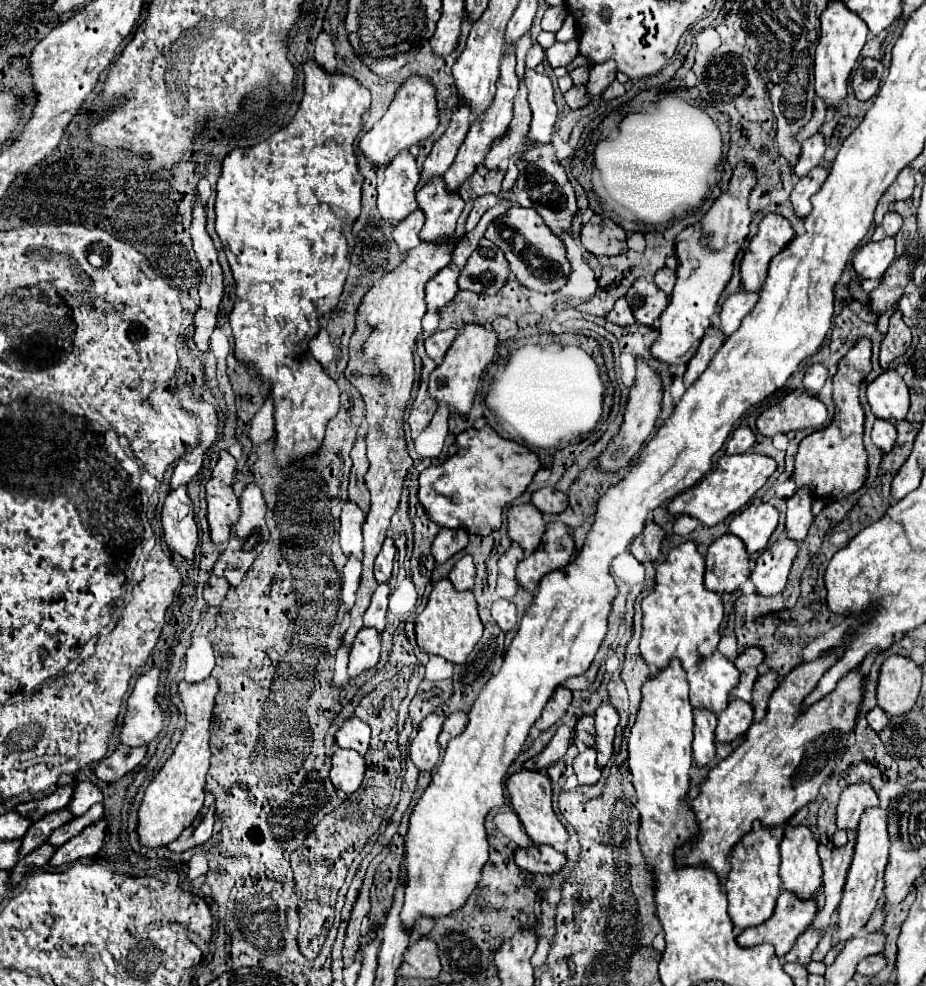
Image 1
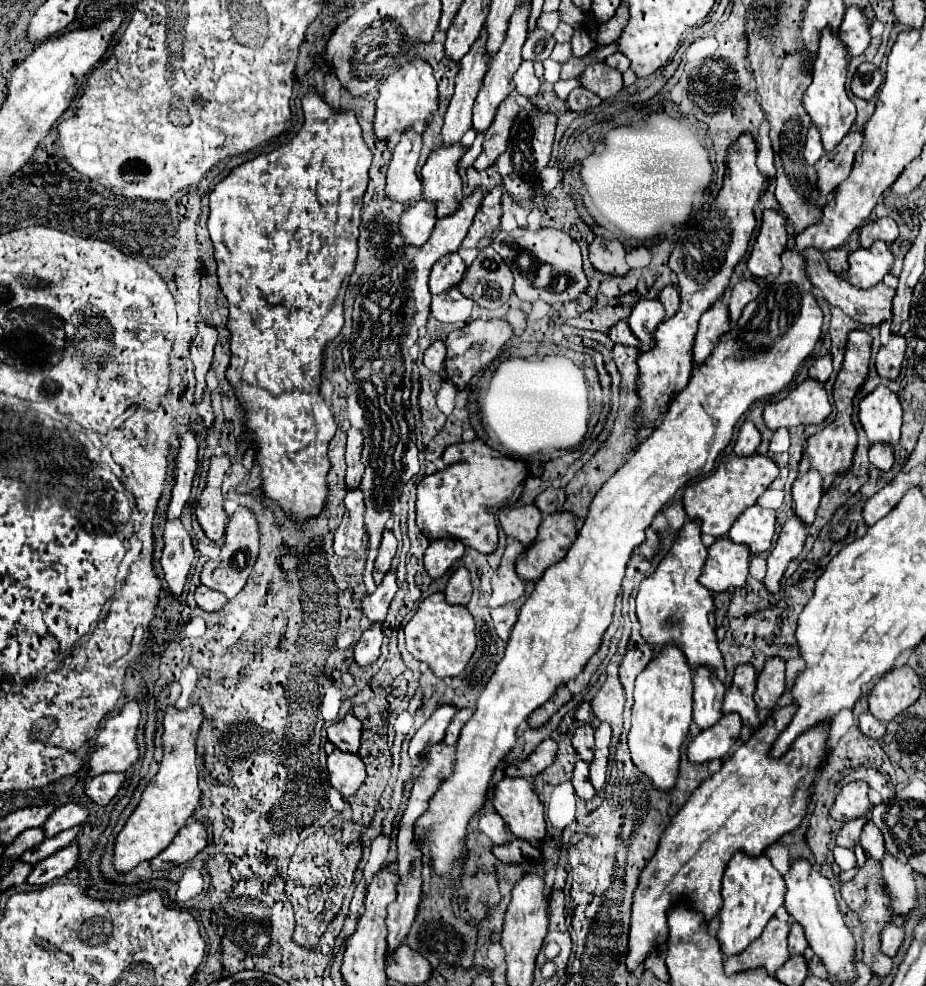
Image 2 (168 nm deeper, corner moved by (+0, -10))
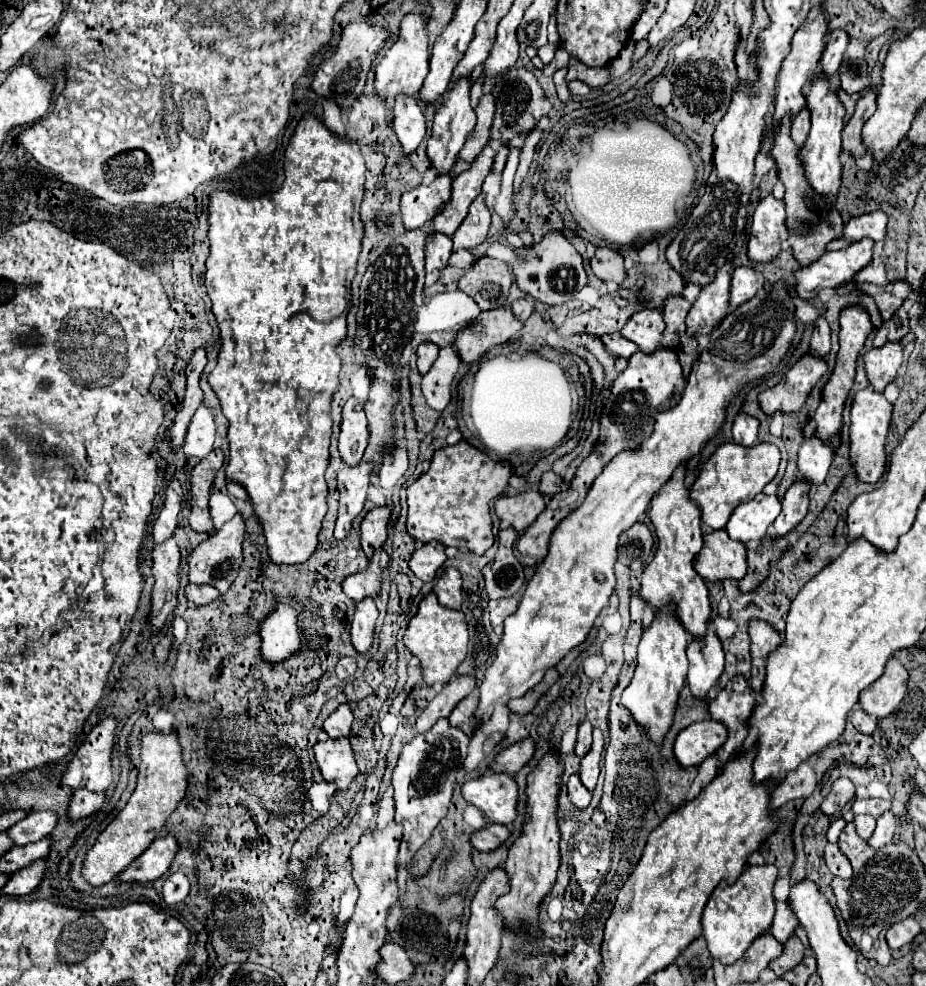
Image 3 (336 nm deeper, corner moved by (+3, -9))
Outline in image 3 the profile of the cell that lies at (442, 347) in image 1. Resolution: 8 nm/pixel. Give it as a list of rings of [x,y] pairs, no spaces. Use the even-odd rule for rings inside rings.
[[[425,342],[417,348],[417,368],[421,374],[425,374],[433,366],[433,362],[437,360],[437,354],[439,354],[439,346],[431,342]]]

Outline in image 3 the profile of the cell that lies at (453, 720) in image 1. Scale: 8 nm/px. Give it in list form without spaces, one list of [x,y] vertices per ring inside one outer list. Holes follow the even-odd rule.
[[[469,694],[467,698],[463,698],[463,700],[455,706],[455,710],[453,710],[451,716],[449,716],[449,724],[451,724],[451,726],[457,726],[457,728],[463,730],[467,736],[471,736],[471,734],[473,734],[473,726],[477,724],[477,720],[473,718],[473,712],[477,710],[477,706],[479,706],[479,698],[477,698],[475,694]]]

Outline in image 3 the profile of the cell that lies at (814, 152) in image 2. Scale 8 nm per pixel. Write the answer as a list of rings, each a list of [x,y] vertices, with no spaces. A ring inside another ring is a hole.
[[[803,108],[795,118],[793,118],[793,124],[791,124],[791,138],[793,142],[801,148],[805,144],[805,138],[809,136],[809,110]]]

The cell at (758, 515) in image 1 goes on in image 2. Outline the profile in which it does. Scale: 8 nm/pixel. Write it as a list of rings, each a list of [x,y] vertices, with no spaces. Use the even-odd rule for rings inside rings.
[[[752,505],[738,515],[736,523],[730,527],[730,539],[734,543],[746,543],[752,553],[768,551],[774,535],[776,525],[776,511],[764,509],[760,505]]]

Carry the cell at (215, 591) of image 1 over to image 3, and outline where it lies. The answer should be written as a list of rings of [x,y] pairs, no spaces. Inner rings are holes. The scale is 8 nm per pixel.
[[[189,584],[185,588],[185,594],[187,594],[187,600],[195,606],[205,606],[209,602],[213,602],[215,598],[219,598],[219,590],[215,590],[213,586],[199,586],[199,584]]]

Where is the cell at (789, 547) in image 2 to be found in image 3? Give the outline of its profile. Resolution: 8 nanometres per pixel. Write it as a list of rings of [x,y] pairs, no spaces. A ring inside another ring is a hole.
[[[799,478],[785,492],[783,510],[781,510],[779,518],[773,524],[777,540],[787,536],[789,532],[793,532],[797,528],[797,524],[807,516],[807,512],[809,512],[809,490],[811,490],[811,486]]]

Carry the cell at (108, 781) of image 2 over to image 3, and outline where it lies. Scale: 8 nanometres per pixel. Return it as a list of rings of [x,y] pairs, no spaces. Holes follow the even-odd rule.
[[[75,790],[71,804],[69,804],[69,818],[73,820],[81,820],[87,818],[91,814],[95,814],[105,802],[105,794],[97,794],[97,792],[89,792],[89,790]]]

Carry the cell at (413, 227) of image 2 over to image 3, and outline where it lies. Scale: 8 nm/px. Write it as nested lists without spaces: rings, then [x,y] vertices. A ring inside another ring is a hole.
[[[437,176],[429,186],[417,186],[401,196],[401,218],[407,230],[431,222],[449,202],[451,176]]]

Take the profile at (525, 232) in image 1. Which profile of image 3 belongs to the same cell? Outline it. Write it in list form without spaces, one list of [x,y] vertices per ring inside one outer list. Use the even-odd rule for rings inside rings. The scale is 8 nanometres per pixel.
[[[551,230],[541,238],[541,242],[533,246],[523,246],[521,250],[515,250],[515,252],[517,252],[517,260],[511,266],[513,266],[513,274],[519,290],[523,290],[525,294],[533,296],[543,304],[551,304],[551,306],[563,304],[587,284],[587,272],[583,268],[581,254],[561,232]]]

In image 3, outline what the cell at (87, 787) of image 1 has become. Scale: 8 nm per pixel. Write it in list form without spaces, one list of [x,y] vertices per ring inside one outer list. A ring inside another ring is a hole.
[[[51,810],[29,812],[27,818],[17,822],[15,826],[11,826],[7,834],[13,838],[13,842],[17,846],[23,846],[23,844],[31,844],[31,842],[47,838],[57,824],[59,824],[59,814],[55,814]]]

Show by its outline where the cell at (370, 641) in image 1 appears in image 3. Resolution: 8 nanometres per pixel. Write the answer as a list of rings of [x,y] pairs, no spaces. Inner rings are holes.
[[[365,598],[357,604],[353,622],[351,622],[351,642],[359,654],[365,654],[373,644],[373,632],[377,622],[379,610],[371,598]]]

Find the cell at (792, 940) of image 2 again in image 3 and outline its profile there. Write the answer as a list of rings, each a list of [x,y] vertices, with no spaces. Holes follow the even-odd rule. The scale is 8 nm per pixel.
[[[777,902],[777,912],[771,924],[771,934],[779,940],[779,942],[787,942],[789,936],[793,936],[795,928],[799,926],[795,914],[791,912],[787,902]]]

